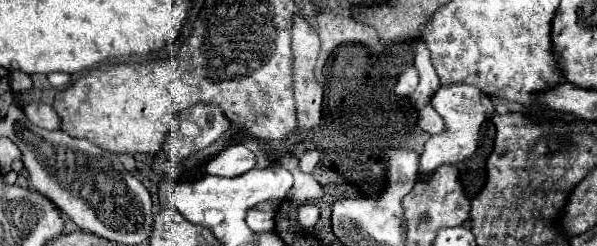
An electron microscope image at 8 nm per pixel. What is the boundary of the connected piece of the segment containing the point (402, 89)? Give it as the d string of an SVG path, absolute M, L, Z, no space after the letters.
M410 65L410 67L406 67L406 69L404 69L404 73L400 75L400 79L398 79L398 83L396 83L394 91L396 91L396 93L400 93L400 95L408 95L410 91L414 91L414 89L416 89L418 81L420 81L418 71L416 71L416 67L414 67L414 65Z

